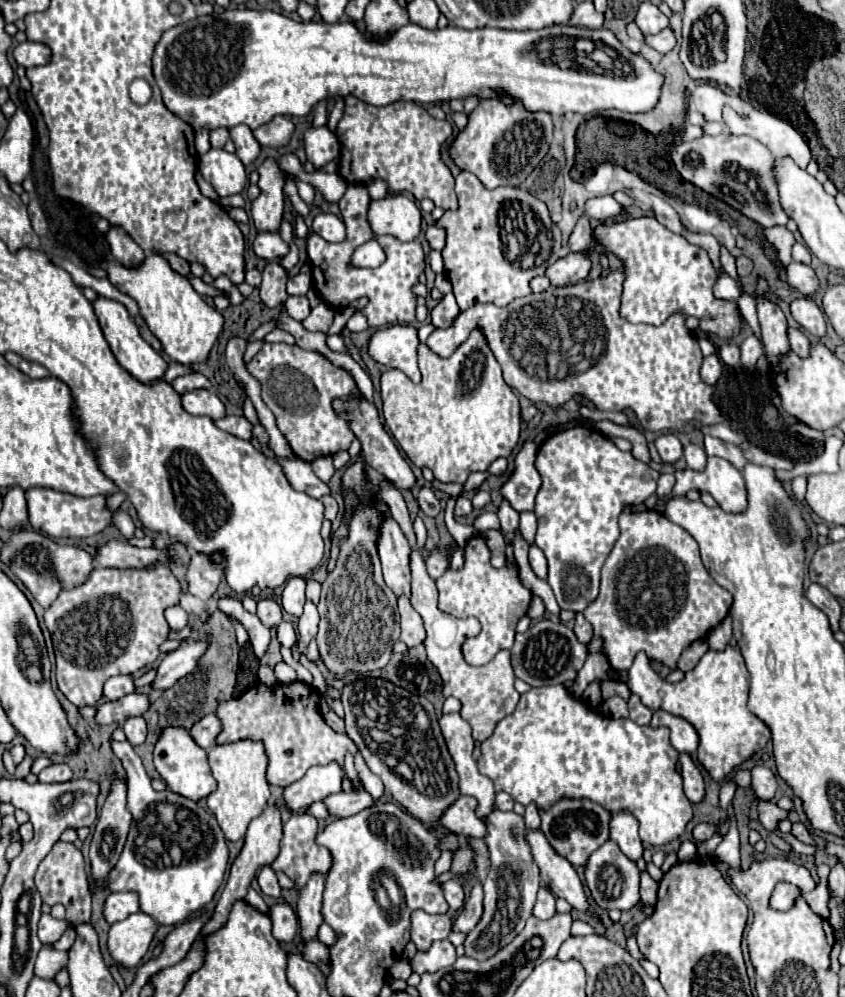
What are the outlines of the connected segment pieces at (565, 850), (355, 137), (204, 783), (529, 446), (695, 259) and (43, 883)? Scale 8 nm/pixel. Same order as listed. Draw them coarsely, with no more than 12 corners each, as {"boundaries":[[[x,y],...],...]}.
{"boundaries":[[[591,800],[541,812],[541,832],[573,866],[609,840],[611,814]],[[345,96],[339,176],[457,210],[449,120]],[[165,728],[155,768],[171,792],[199,802],[217,788],[207,752]],[[525,442],[501,488],[517,512],[533,510],[541,488],[535,442]],[[655,218],[599,224],[623,260],[621,316],[681,310],[733,338],[737,304],[713,296],[703,248]],[[57,842],[37,868],[45,904],[63,904],[69,926],[89,922],[83,854]]]}

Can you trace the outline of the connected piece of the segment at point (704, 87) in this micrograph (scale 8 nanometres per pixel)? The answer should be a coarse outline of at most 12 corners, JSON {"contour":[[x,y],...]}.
{"contour":[[699,84],[689,104],[705,122],[721,122],[731,106],[745,116],[745,102],[713,84]]}

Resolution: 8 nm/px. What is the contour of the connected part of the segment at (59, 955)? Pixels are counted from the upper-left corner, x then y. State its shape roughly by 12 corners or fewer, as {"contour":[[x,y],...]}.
{"contour":[[43,946],[35,972],[55,980],[67,968],[67,952]]}

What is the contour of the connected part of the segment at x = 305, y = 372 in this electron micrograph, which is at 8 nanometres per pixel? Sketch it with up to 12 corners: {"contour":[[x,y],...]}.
{"contour":[[265,342],[249,362],[297,458],[349,450],[333,400],[361,400],[319,352]]}

